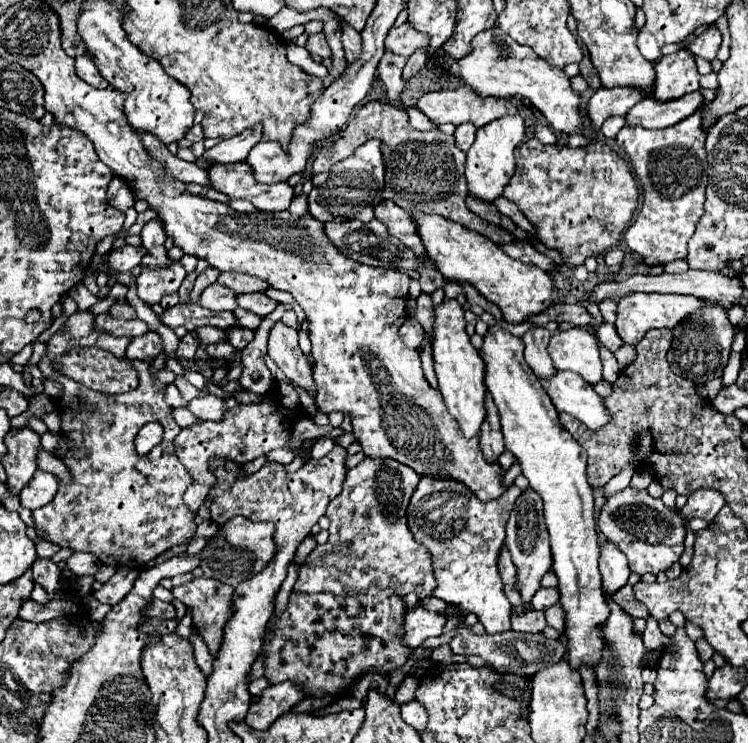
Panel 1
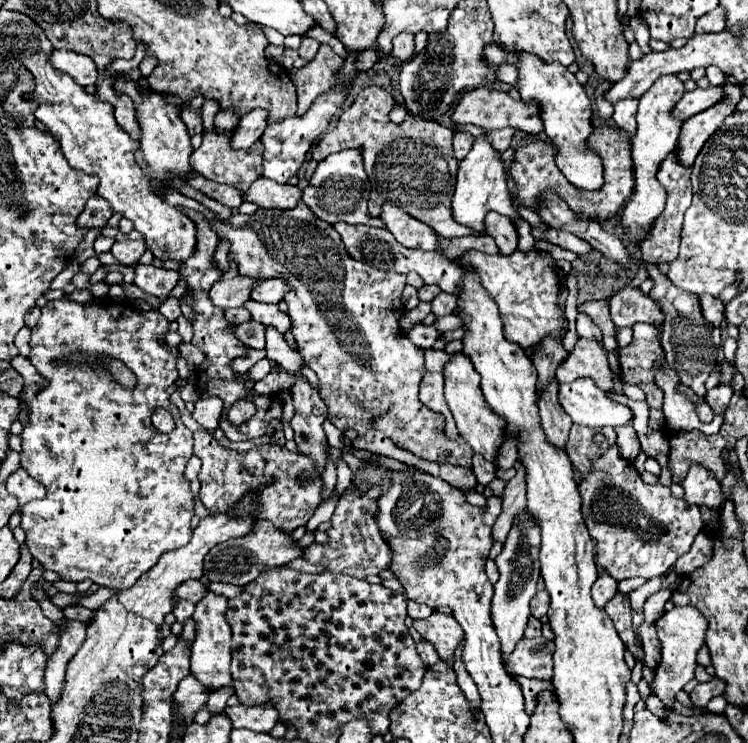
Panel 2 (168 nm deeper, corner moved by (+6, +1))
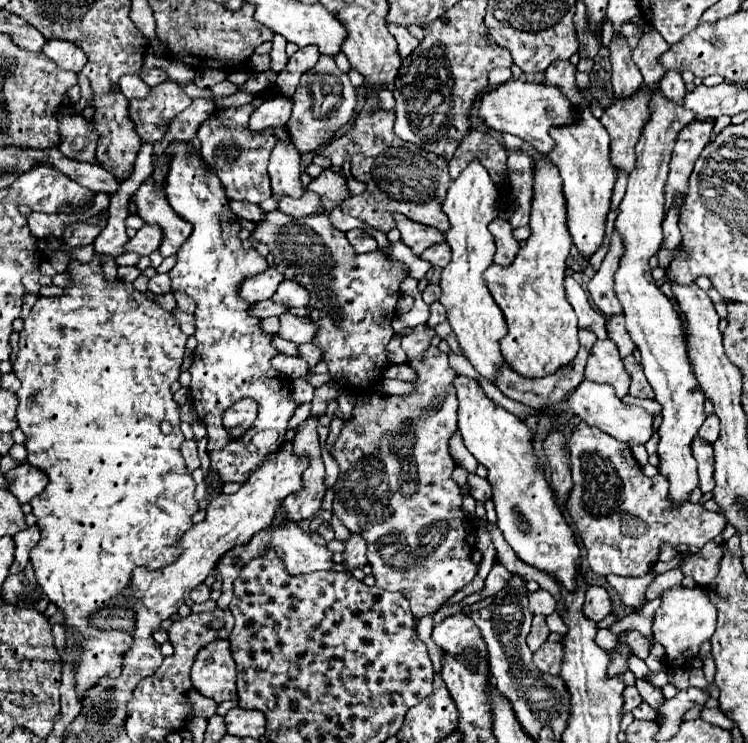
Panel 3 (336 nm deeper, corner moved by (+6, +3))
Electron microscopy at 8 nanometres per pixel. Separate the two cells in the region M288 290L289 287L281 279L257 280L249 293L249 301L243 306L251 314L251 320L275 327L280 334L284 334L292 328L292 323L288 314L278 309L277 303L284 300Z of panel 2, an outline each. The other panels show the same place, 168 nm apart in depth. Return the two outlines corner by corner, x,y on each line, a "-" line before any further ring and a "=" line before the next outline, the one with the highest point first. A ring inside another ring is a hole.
262,279
257,280
251,289
249,297
253,301
261,303
280,303
284,300
285,293
288,293
289,287
281,279
=
250,298
243,306
251,314
251,320
259,321
265,326
275,327
280,334
292,328
290,317
287,313
282,313
277,304
261,303

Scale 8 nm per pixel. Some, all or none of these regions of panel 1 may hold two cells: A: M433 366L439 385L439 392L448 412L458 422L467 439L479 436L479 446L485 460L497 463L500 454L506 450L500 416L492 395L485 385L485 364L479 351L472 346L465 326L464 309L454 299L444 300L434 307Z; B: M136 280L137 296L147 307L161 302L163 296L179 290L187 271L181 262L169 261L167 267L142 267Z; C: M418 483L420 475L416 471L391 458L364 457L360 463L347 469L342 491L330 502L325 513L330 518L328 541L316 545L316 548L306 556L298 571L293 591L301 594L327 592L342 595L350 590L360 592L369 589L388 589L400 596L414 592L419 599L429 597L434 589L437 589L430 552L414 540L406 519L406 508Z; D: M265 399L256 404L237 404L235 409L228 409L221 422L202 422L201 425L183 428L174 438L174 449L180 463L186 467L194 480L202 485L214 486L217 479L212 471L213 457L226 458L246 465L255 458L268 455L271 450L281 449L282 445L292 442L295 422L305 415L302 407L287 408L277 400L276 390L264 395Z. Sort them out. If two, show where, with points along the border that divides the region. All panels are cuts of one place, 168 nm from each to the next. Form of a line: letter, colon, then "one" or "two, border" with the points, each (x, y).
A: two, border (487, 393), (484, 399), (486, 415), (482, 420), (479, 435)
B: one
C: one
D: one

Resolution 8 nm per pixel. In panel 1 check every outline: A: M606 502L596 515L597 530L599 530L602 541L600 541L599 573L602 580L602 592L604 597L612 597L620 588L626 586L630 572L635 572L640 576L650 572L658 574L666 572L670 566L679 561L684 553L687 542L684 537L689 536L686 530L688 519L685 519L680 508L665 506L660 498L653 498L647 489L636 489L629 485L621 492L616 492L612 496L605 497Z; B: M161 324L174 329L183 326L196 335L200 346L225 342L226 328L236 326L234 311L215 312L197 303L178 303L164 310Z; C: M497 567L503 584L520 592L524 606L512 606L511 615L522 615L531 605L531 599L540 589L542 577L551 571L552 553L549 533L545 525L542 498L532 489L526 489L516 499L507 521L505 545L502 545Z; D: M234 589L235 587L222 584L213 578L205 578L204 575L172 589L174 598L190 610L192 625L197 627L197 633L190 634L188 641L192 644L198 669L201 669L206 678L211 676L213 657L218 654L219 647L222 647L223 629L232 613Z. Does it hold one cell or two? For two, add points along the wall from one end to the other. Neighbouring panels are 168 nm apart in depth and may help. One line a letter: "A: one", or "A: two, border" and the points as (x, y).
A: two, border (602, 540), (604, 539), (615, 545), (624, 555), (627, 566), (631, 570)
B: two, border (224, 329), (211, 325), (202, 325), (194, 332)
C: two, border (505, 544), (516, 570), (516, 588)
D: two, border (196, 633), (201, 637), (212, 657)

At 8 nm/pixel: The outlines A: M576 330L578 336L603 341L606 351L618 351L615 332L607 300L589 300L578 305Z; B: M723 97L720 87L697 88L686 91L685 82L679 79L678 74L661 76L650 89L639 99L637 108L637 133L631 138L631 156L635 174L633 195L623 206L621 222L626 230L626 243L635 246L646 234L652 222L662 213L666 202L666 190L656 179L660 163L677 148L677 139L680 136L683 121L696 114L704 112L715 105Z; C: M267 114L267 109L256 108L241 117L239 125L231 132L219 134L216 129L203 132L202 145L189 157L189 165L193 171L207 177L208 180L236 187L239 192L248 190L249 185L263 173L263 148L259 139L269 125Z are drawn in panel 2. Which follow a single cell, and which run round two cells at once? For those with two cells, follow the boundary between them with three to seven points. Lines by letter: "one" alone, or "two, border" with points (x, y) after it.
A: two, border (579, 314), (583, 313), (586, 315), (600, 329), (602, 339)
B: two, border (686, 91), (670, 109), (670, 113), (676, 119), (682, 121)
C: two, border (231, 132), (228, 138), (228, 145), (232, 149), (247, 149), (258, 142)

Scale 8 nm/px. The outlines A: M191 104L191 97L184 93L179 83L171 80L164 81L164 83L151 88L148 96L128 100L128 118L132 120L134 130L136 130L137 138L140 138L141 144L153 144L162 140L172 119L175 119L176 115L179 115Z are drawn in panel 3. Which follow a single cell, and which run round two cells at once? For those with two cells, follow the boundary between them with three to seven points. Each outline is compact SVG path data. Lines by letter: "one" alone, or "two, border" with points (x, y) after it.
A: one

